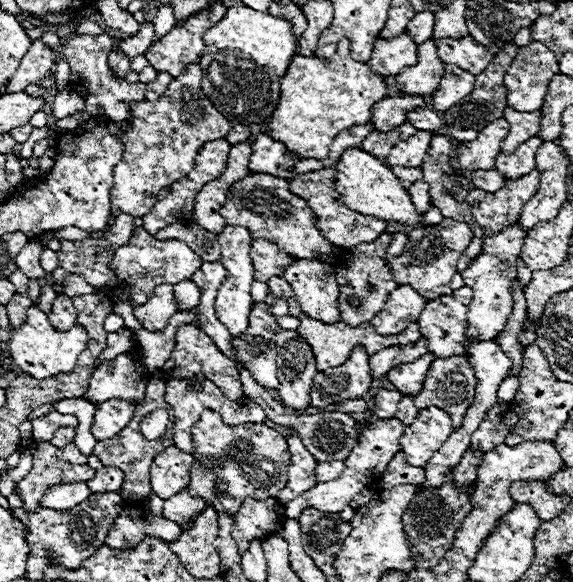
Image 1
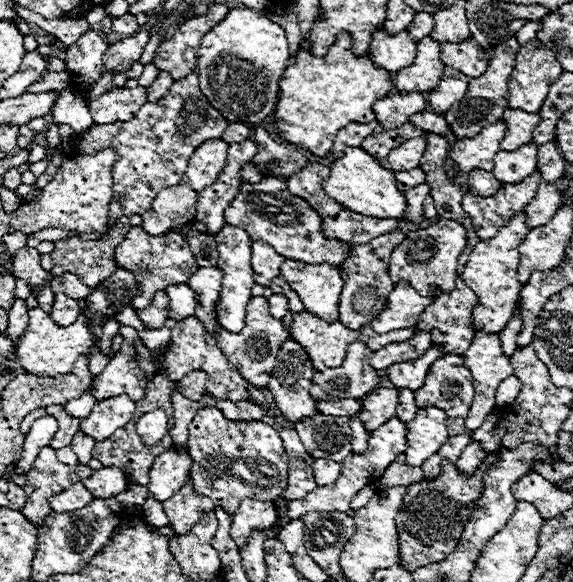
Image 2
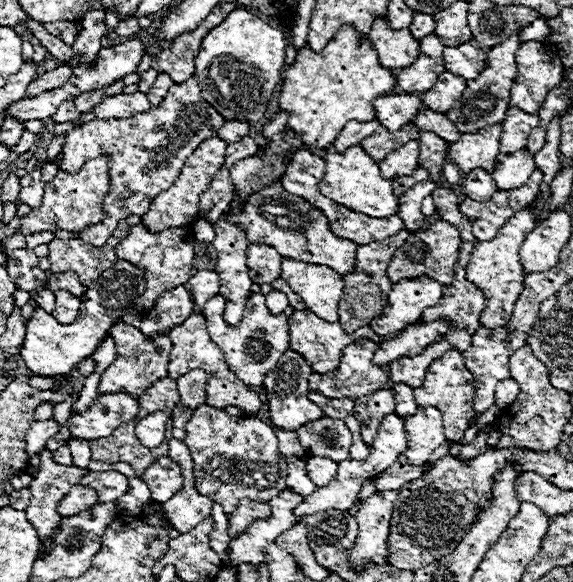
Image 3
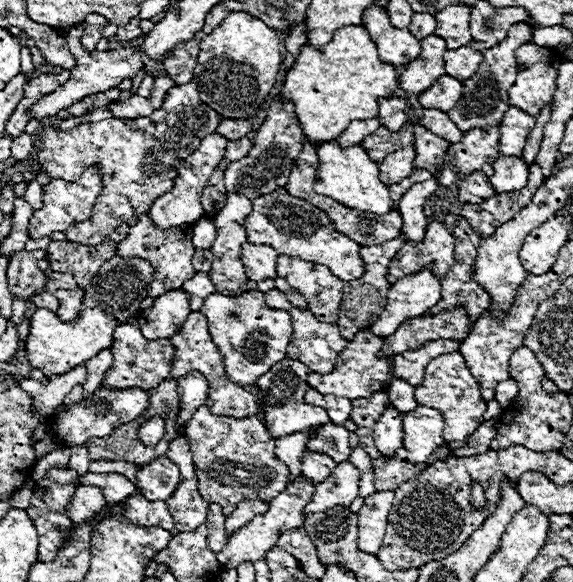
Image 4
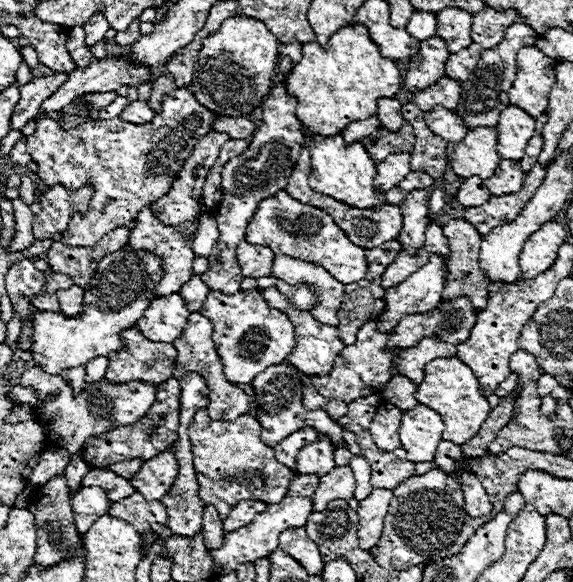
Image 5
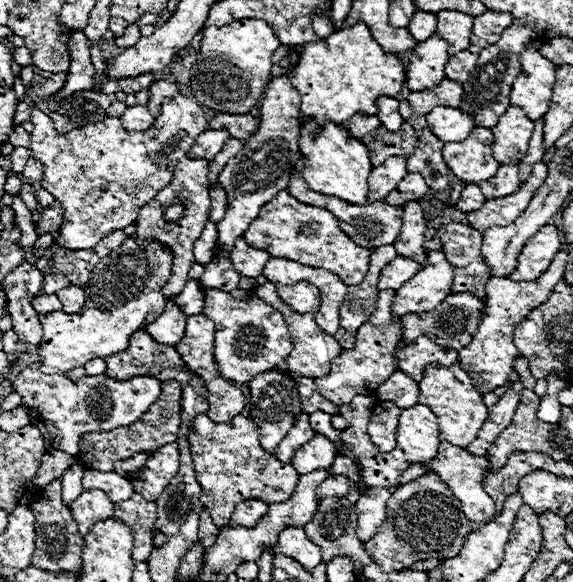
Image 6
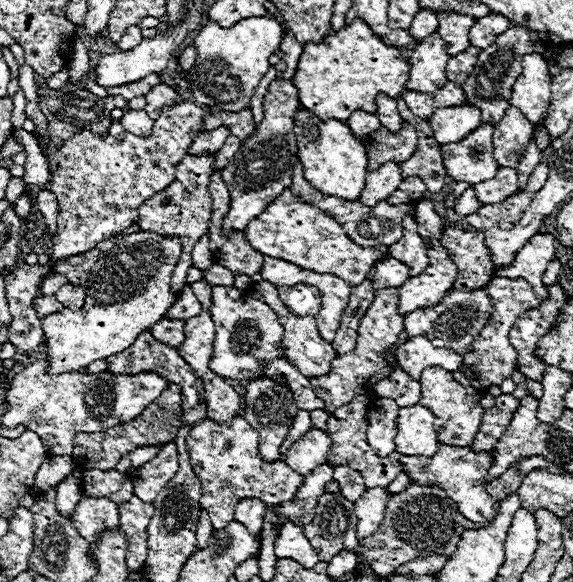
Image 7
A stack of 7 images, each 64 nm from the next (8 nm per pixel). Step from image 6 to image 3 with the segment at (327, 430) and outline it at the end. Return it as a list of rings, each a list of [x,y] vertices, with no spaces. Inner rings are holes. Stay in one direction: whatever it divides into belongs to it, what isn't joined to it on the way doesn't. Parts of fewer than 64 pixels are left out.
[[[290,346],[286,348],[286,352],[282,354],[282,360],[278,360],[274,372],[270,372],[270,376],[266,376],[264,380],[264,390],[268,394],[268,404],[270,404],[270,418],[278,428],[286,428],[286,430],[296,430],[302,424],[308,424],[312,420],[318,420],[324,416],[324,412],[312,402],[308,400],[308,378],[314,370],[310,368],[310,364],[304,360],[304,356],[300,356],[296,350],[292,350]]]

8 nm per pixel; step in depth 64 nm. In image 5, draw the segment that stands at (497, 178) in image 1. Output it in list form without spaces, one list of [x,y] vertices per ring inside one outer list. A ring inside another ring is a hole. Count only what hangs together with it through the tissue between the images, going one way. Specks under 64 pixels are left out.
[[[470,176],[460,184],[458,190],[458,202],[468,208],[468,206],[480,206],[486,202],[486,198],[490,198],[490,192],[486,192],[484,180],[478,176]]]

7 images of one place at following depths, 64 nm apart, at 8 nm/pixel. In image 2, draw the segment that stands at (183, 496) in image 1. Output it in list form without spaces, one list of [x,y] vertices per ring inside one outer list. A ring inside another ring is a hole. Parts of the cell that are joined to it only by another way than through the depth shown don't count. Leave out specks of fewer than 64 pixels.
[[[190,480],[170,500],[164,500],[162,506],[178,534],[186,534],[206,512],[214,510],[214,504],[206,496],[192,490]]]

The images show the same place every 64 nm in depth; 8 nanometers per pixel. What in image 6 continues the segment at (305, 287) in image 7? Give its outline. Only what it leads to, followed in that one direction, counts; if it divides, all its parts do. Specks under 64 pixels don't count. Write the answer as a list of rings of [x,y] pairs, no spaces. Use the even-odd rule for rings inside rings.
[[[298,282],[292,286],[278,284],[276,288],[282,300],[286,300],[290,308],[294,308],[294,312],[316,312],[320,308],[320,292],[312,284],[306,282]]]

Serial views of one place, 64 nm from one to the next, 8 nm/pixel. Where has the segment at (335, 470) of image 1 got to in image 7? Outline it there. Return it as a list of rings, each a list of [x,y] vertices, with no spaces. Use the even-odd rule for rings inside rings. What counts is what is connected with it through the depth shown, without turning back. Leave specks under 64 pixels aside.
[[[312,428],[300,442],[296,442],[288,454],[286,454],[286,464],[290,464],[290,468],[294,468],[298,474],[306,476],[310,474],[316,466],[326,464],[328,460],[328,452],[332,448],[332,440],[330,436],[326,436],[324,432]]]

